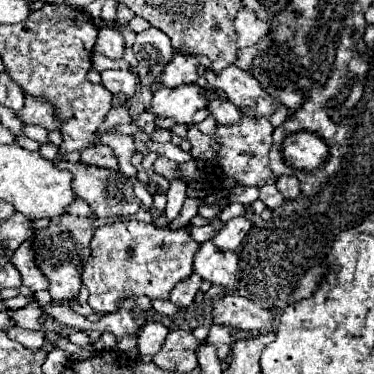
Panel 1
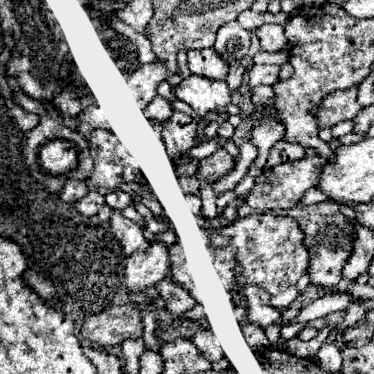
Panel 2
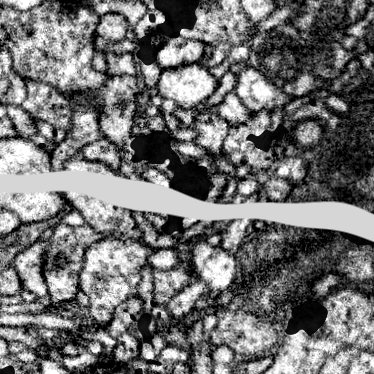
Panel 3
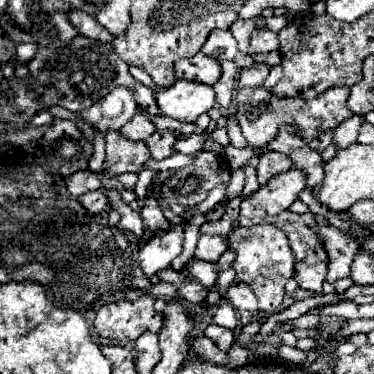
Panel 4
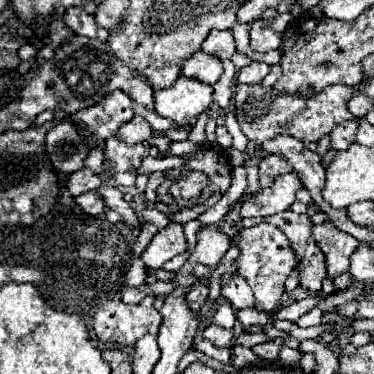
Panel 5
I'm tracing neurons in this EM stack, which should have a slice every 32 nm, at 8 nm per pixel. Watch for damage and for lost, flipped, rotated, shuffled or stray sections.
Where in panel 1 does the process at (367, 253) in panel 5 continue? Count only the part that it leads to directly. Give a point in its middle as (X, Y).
(8, 277)

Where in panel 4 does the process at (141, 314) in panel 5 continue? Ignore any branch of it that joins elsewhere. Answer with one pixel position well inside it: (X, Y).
(121, 321)

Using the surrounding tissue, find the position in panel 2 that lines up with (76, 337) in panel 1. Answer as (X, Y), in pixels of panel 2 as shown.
(307, 331)

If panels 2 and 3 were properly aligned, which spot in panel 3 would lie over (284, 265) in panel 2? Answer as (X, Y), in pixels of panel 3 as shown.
(101, 285)

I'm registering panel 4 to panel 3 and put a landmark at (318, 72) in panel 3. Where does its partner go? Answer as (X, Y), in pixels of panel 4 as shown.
(56, 83)

